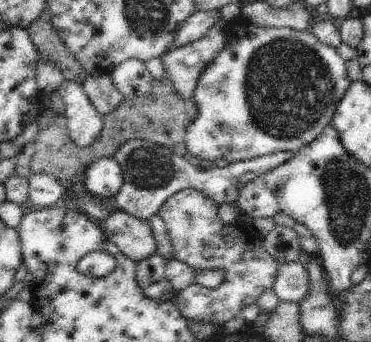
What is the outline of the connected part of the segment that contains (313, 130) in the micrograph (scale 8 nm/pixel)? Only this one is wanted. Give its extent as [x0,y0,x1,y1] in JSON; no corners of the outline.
[184,25,352,164]

